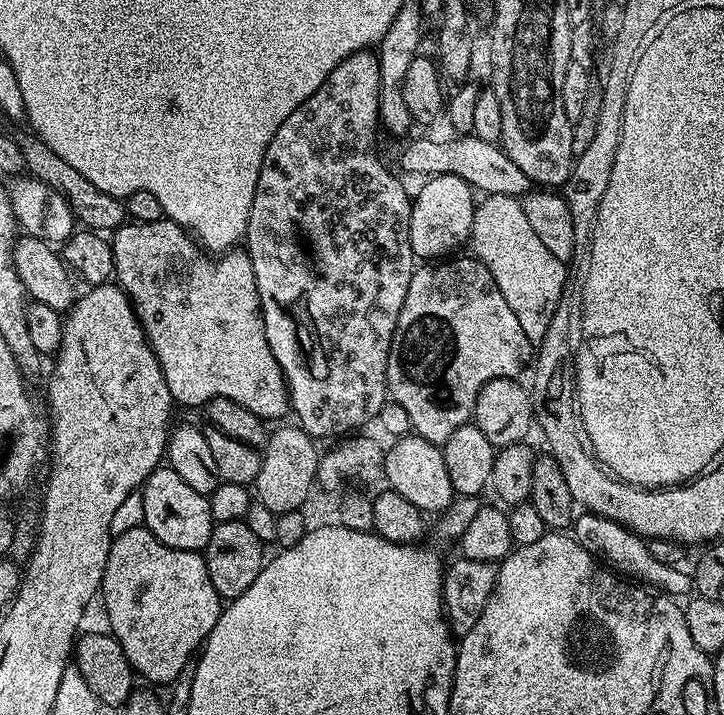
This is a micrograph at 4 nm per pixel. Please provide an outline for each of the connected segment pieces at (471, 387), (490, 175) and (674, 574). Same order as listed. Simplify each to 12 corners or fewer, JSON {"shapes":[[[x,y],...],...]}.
{"shapes":[[[475,258],[417,267],[388,395],[443,446],[534,345]],[[473,134],[422,138],[400,154],[421,176],[462,177],[485,195],[523,197],[526,174]],[[585,511],[574,535],[621,577],[673,597],[693,591],[691,575],[650,554],[624,524]]]}

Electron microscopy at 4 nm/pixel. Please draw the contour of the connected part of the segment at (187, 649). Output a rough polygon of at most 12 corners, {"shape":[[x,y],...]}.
{"shape":[[143,526],[106,558],[107,627],[175,685],[222,611],[205,557]]}

